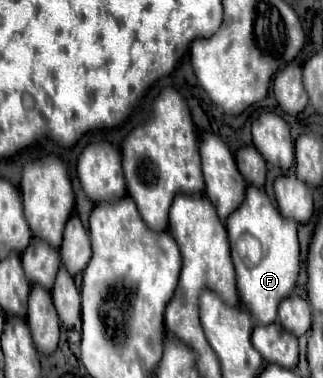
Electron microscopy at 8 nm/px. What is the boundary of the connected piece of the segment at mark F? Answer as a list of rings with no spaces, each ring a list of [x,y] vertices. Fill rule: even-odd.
[[[249,184],[245,188],[243,202],[227,218],[227,232],[229,232],[229,244],[231,244],[235,276],[237,276],[237,292],[241,302],[245,304],[245,308],[249,308],[257,324],[275,322],[279,302],[291,294],[299,276],[301,258],[299,258],[299,242],[297,242],[297,224],[293,220],[287,220],[279,212],[279,208],[267,196],[265,188]],[[243,234],[251,234],[263,246],[263,258],[253,266],[247,266],[235,248],[237,240]]]

